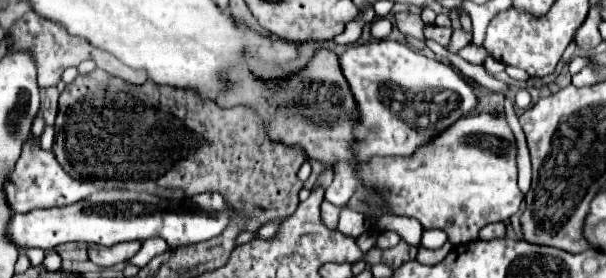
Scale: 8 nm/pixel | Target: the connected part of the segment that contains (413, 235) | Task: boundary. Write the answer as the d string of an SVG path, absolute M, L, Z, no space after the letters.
M381 214L373 218L373 226L379 230L393 230L401 236L401 240L405 240L409 246L419 246L421 244L421 234L423 234L423 226L409 216L389 216L389 214Z

